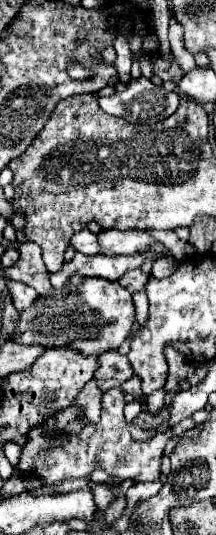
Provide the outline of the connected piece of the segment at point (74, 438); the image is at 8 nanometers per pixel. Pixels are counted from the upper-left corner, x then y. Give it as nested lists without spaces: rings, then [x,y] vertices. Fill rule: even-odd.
[[[113,387],[103,395],[103,409],[99,423],[89,423],[81,407],[73,401],[69,407],[65,407],[65,411],[57,411],[53,419],[45,419],[45,423],[29,431],[25,447],[21,449],[17,469],[21,471],[23,477],[41,479],[43,483],[41,487],[51,491],[67,479],[79,479],[79,477],[91,479],[95,469],[103,469],[109,475],[121,479],[133,479],[135,483],[157,481],[161,475],[161,459],[167,441],[171,437],[182,436],[194,428],[195,422],[188,417],[165,433],[157,433],[153,439],[137,441],[129,435],[123,407],[125,407],[125,393],[121,387]],[[41,443],[51,449],[51,465],[41,465]]]

